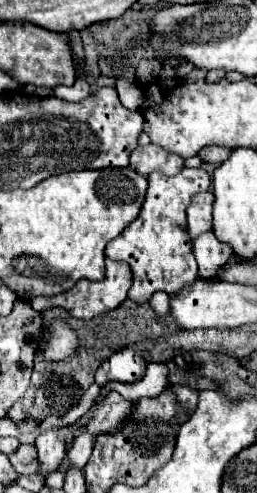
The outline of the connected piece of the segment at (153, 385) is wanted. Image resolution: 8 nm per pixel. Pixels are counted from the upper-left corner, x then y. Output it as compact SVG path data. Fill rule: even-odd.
M148 364L146 374L142 380L134 382L134 384L120 384L120 382L110 382L100 390L100 396L116 390L122 398L126 400L140 400L140 398L156 398L158 392L164 390L164 386L168 384L168 368L164 364Z

